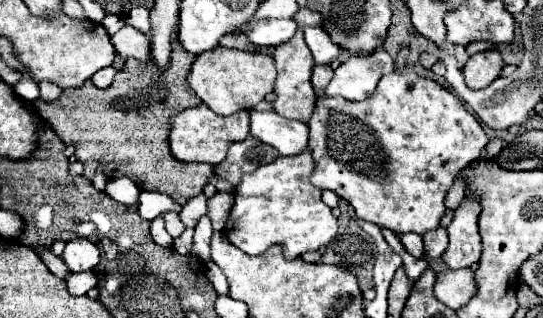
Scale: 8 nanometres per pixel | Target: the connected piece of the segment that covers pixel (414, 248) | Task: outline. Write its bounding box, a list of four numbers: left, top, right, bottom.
[400,234,424,258]

